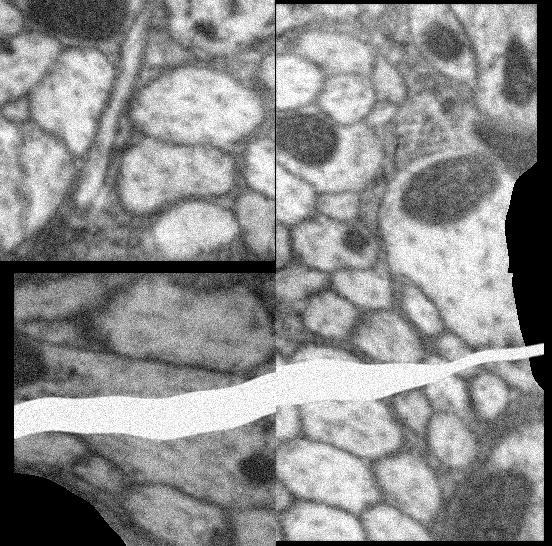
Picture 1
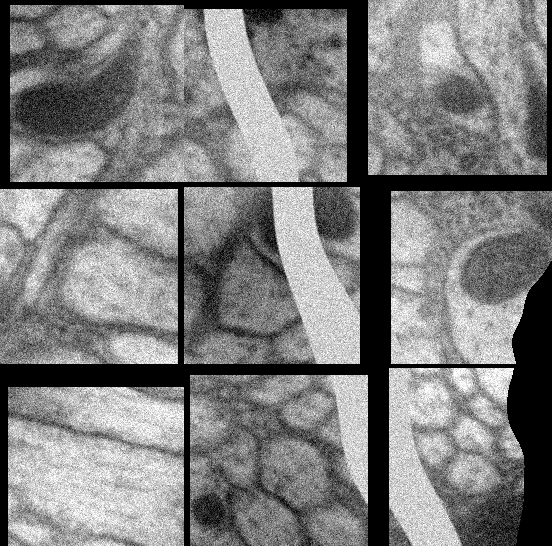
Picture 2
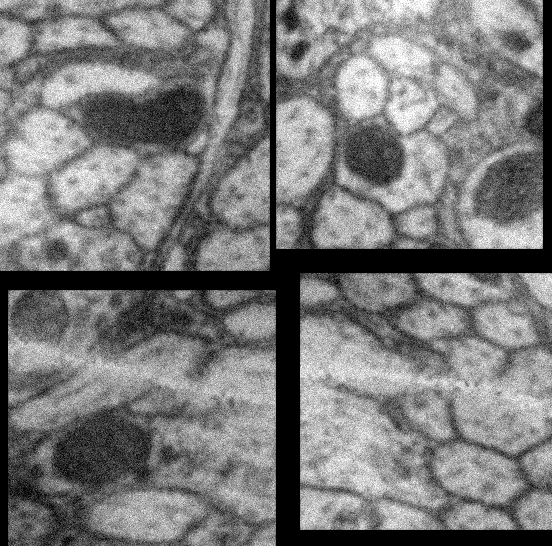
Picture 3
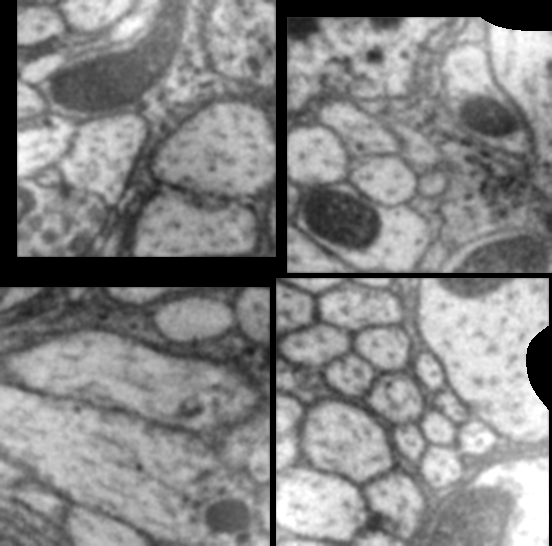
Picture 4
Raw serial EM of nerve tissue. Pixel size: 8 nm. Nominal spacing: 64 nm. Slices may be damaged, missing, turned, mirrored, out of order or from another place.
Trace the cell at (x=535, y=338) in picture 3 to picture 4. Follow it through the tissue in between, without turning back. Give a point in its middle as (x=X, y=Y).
(x=387, y=349)

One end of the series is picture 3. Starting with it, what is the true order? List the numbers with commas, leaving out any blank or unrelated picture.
3, 1, 2, 4

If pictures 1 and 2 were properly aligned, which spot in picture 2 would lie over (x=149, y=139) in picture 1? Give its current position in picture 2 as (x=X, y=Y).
(x=118, y=238)

